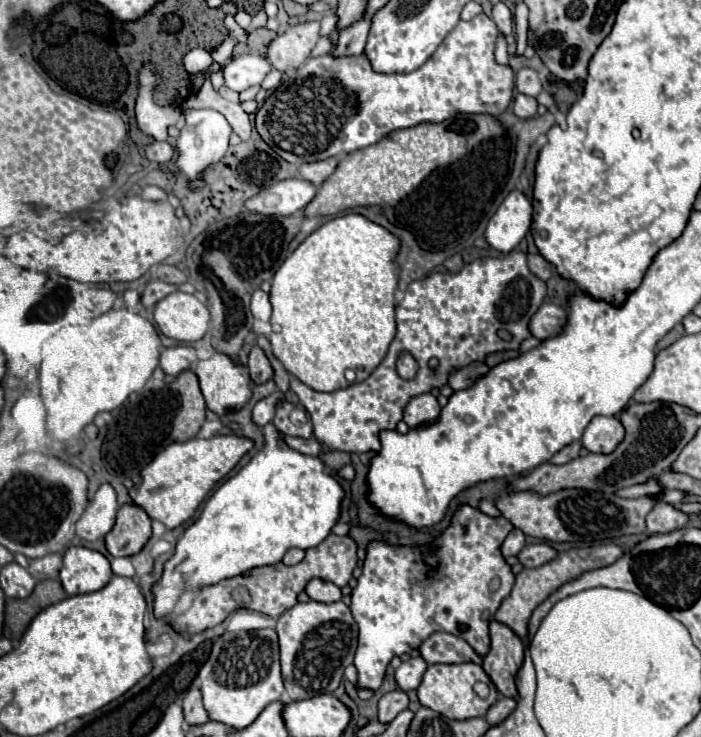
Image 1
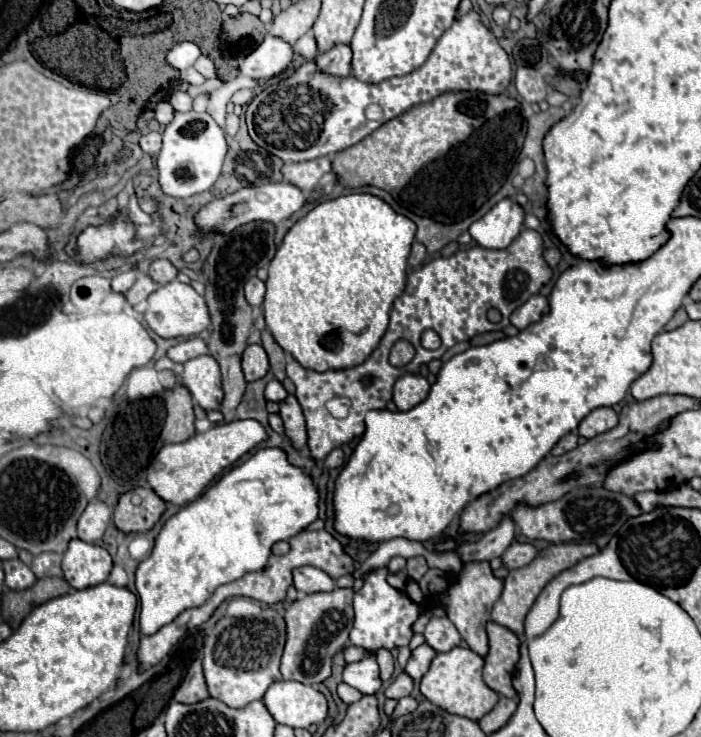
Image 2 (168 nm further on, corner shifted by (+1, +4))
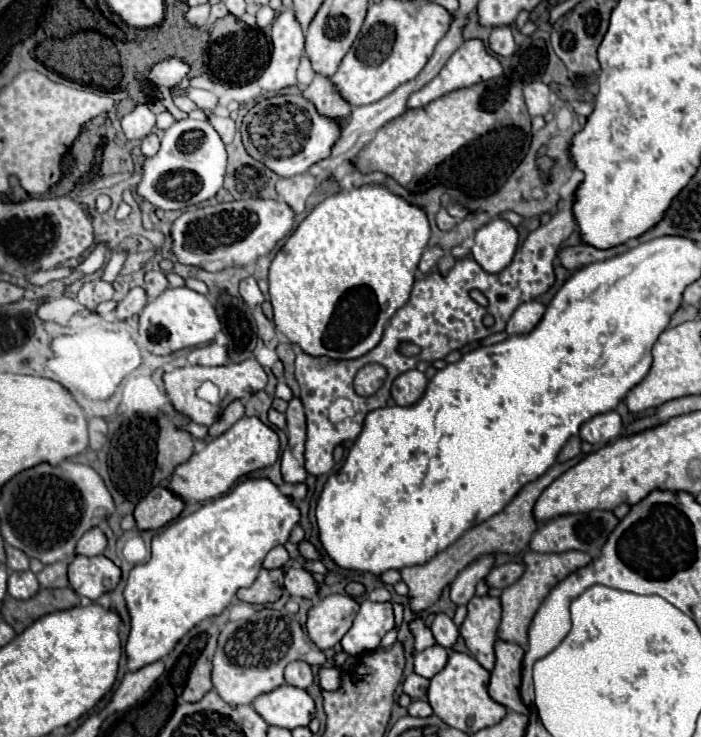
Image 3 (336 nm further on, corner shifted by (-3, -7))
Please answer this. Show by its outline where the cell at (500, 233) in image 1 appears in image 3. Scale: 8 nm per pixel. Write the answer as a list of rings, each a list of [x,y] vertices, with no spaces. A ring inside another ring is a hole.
[[[494,218],[476,230],[472,256],[482,270],[488,274],[498,274],[512,262],[516,246],[516,228],[506,220]]]

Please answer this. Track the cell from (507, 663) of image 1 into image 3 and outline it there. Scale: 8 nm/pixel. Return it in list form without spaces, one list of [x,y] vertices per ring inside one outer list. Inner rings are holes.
[[[498,640],[496,642],[496,668],[492,670],[488,692],[490,696],[520,714],[530,714],[520,698],[520,664],[524,658],[524,650],[518,644]]]

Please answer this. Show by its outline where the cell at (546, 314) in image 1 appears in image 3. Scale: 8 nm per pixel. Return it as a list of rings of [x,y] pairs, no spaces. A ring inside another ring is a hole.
[[[532,300],[532,302],[524,302],[520,304],[512,318],[506,322],[506,332],[512,336],[512,334],[524,334],[524,332],[530,332],[544,316],[544,310],[546,306]]]

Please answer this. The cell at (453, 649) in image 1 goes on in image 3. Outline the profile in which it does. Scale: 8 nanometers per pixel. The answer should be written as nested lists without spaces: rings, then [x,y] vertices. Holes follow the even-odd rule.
[[[438,612],[438,614],[434,616],[434,622],[432,622],[430,630],[432,630],[436,642],[438,642],[440,646],[448,648],[448,650],[452,648],[452,644],[454,644],[456,638],[458,638],[458,628],[456,628],[456,624],[454,624],[452,618],[446,616],[444,612]]]

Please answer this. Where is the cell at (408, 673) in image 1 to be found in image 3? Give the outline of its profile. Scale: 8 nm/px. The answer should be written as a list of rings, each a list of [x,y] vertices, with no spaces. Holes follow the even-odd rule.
[[[434,644],[434,646],[416,654],[414,672],[424,678],[432,678],[446,666],[446,662],[448,662],[448,650],[440,644]]]

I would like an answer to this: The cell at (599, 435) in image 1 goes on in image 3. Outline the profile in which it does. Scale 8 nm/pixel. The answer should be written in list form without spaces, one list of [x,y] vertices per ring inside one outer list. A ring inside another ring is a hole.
[[[604,412],[598,416],[592,416],[590,420],[586,420],[580,426],[578,436],[586,442],[590,442],[592,446],[602,446],[610,440],[616,440],[622,434],[622,420],[618,416],[618,412]]]

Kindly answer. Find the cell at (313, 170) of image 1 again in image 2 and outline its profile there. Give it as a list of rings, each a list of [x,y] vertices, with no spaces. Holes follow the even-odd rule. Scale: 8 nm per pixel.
[[[320,157],[320,159],[312,159],[312,161],[300,161],[300,163],[286,163],[282,167],[284,181],[300,187],[304,193],[310,193],[318,185],[320,177],[328,171],[330,171],[330,159],[328,157]]]

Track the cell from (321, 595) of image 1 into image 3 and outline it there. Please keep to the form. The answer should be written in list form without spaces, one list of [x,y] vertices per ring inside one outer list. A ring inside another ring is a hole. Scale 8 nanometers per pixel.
[[[288,568],[284,574],[284,588],[292,598],[314,598],[318,592],[314,578],[304,568]]]

